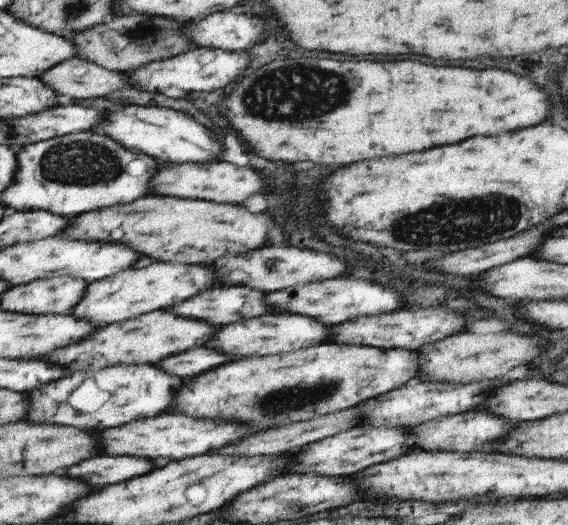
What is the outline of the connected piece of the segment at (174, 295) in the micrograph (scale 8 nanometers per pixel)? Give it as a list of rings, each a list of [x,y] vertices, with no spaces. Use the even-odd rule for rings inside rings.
[[[159,261],[145,268],[121,270],[117,274],[93,280],[85,286],[81,300],[67,314],[91,322],[93,326],[102,327],[118,323],[156,310],[161,310],[179,304],[199,292],[209,290],[215,285],[215,272],[203,264],[173,264],[169,261]]]

